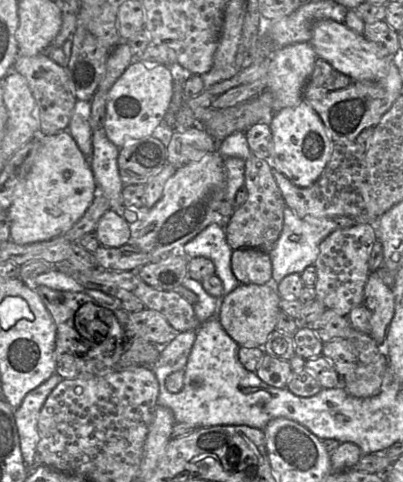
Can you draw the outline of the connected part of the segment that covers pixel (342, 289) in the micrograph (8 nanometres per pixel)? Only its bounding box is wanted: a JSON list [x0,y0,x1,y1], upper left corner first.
[314,223,377,317]

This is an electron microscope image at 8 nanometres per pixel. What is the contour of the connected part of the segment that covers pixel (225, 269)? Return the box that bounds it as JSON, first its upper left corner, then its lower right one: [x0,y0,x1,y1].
[183,222,240,296]

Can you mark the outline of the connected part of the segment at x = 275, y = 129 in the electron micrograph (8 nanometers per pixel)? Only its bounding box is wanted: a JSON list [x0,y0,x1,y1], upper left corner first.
[269,100,333,187]

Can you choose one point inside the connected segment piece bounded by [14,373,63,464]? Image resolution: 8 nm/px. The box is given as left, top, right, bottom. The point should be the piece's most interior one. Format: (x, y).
(26, 415)

